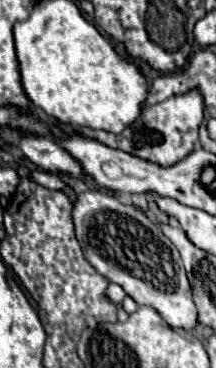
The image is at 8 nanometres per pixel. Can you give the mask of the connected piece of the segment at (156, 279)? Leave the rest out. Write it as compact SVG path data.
M87 190L77 196L73 224L85 258L101 276L119 284L139 306L155 308L169 326L195 328L197 308L181 256L161 228L137 206L127 206L103 190Z

